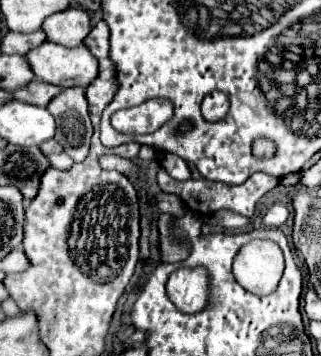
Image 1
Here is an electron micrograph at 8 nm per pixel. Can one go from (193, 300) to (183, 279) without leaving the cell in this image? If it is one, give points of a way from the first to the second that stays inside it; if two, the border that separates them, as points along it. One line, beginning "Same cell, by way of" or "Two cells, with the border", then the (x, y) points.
Same cell, by way of (199, 300)

